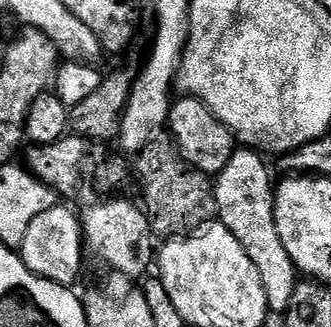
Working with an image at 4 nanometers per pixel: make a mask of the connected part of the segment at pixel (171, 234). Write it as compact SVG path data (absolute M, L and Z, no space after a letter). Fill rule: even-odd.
M163 135L148 143L148 147L137 154L136 161L136 177L142 180L142 185L146 188L144 208L150 218L150 226L159 238L173 239L179 235L193 234L217 218L214 181L189 165L169 136Z

